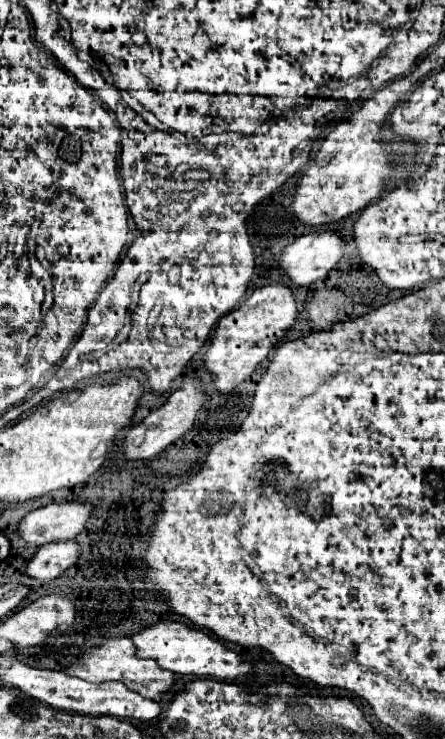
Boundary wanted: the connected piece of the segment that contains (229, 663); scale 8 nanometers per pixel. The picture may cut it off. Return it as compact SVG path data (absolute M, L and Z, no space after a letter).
M159 621L149 625L137 633L131 633L129 639L137 647L137 655L143 659L157 661L159 667L165 667L179 675L195 675L195 677L213 677L213 679L239 679L249 677L253 669L241 661L241 657L227 649L219 639L207 635L201 629L193 629L185 623L175 621Z

